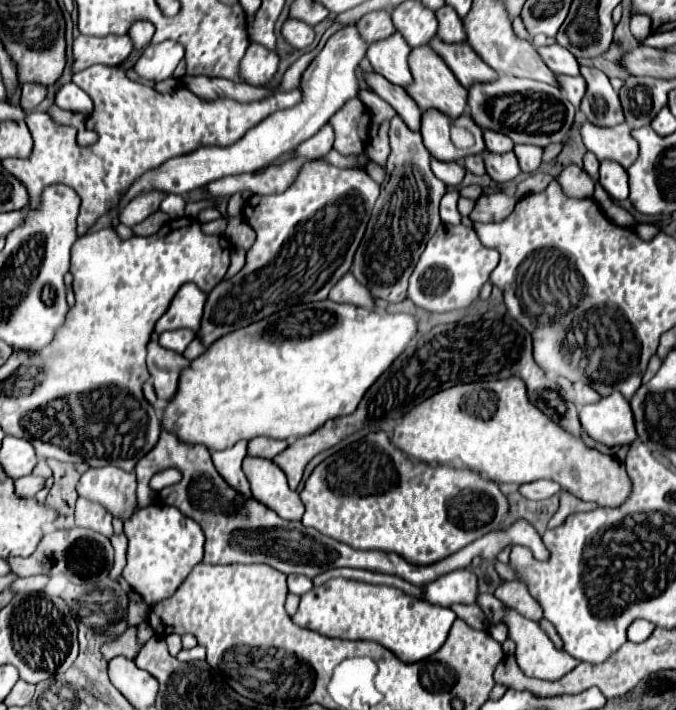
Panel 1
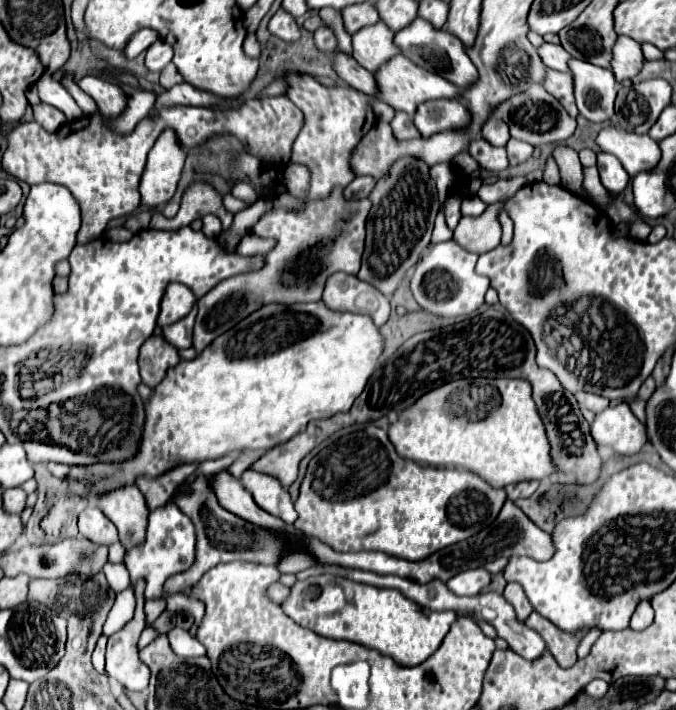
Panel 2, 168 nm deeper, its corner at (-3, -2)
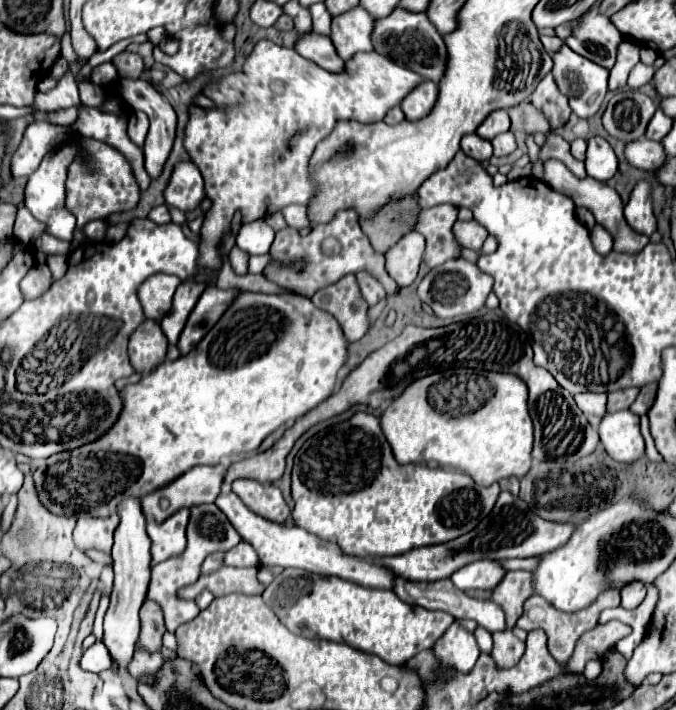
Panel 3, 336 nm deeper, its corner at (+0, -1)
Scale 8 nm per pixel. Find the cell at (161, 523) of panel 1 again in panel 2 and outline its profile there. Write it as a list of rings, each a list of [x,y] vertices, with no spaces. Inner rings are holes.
[[[165,504],[149,514],[149,526],[147,526],[147,538],[143,546],[133,548],[125,554],[125,566],[131,574],[131,582],[137,578],[143,578],[147,582],[145,586],[145,598],[157,598],[163,592],[163,582],[177,572],[187,570],[195,560],[195,528],[193,522],[173,504]],[[171,538],[173,546],[165,548],[163,542]]]

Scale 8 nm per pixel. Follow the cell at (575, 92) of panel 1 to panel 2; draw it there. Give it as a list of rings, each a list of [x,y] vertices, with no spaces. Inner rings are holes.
[[[547,70],[547,76],[545,76],[543,84],[545,84],[545,90],[561,102],[561,106],[567,110],[567,114],[571,114],[571,118],[575,118],[579,114],[577,106],[575,106],[575,98],[573,98],[571,74],[557,72],[557,70]]]

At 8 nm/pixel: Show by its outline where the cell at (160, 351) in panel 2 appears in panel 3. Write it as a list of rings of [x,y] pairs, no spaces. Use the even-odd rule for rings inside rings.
[[[146,319],[146,323],[140,325],[136,333],[132,333],[128,343],[130,363],[134,371],[140,375],[152,373],[152,369],[156,369],[160,361],[164,361],[166,351],[168,351],[168,339],[164,337],[160,325],[152,319]]]

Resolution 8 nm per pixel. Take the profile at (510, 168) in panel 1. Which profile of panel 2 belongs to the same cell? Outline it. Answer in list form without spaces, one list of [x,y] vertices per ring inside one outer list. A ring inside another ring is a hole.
[[[477,138],[469,144],[469,154],[477,160],[477,164],[485,170],[493,170],[493,172],[499,172],[499,170],[505,170],[509,166],[507,162],[507,152],[503,148],[497,148],[497,146],[491,146],[487,140],[483,138]]]

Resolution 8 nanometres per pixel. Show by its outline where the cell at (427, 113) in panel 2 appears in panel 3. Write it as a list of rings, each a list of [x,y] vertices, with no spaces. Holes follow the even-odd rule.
[[[424,81],[424,85],[420,85],[420,89],[414,89],[402,101],[400,107],[408,121],[420,121],[434,109],[436,99],[438,99],[438,85],[434,81]]]

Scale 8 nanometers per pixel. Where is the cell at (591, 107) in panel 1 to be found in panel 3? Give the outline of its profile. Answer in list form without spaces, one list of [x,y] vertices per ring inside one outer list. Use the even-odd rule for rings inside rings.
[[[564,45],[560,49],[560,53],[554,53],[552,55],[554,59],[554,69],[552,69],[552,75],[558,83],[558,89],[560,93],[564,93],[570,101],[570,107],[572,111],[582,117],[582,119],[590,119],[596,115],[596,111],[600,109],[606,93],[608,93],[608,69],[580,57],[578,53],[574,53],[572,49],[568,49],[568,45]]]

